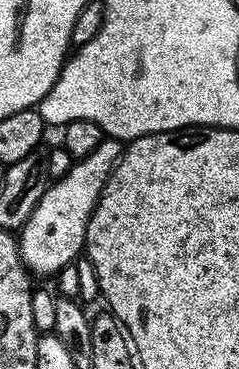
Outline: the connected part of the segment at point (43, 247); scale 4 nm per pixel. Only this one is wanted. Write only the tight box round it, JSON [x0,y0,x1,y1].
[18,138,123,277]

